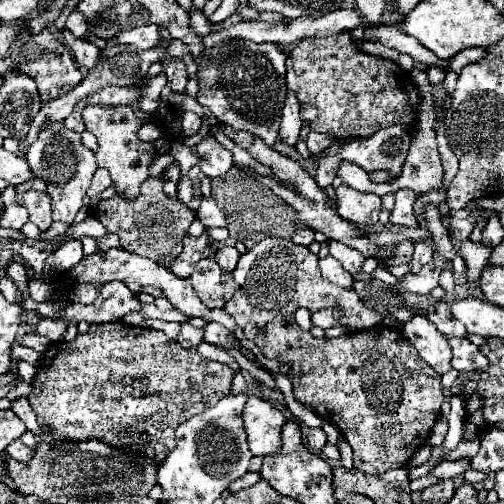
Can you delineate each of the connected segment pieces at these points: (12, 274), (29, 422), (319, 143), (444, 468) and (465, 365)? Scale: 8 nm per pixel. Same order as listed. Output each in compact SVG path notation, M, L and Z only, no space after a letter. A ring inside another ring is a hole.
M12 262L7 269L7 275L12 279L23 296L27 296L29 294L28 278L26 276L26 271L21 264Z
M18 397L18 399L14 399L14 401L10 403L10 407L12 407L12 411L26 423L26 429L32 431L36 437L40 437L40 425L38 425L38 421L36 421L36 415L34 415L28 399L26 399L26 397Z
M311 131L307 136L307 148L312 154L321 153L331 144L329 135Z
M458 459L458 461L442 461L432 475L436 475L438 479L450 479L450 477L460 477L464 475L464 471L470 469L470 459Z
M466 337L462 339L448 339L452 347L452 367L456 371L484 371L488 365L488 359L480 355L478 347L472 345Z

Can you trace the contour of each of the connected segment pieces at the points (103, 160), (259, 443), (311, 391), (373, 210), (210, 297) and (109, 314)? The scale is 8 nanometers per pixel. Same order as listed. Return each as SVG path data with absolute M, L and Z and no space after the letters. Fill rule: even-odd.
M86 105L82 111L84 125L90 133L96 135L98 139L98 153L96 153L96 163L98 167L108 169L112 177L112 185L116 193L124 199L136 199L140 195L140 185L150 177L148 169L152 161L160 155L154 141L142 141L138 137L138 119L134 115L132 107L112 107L112 105Z
M250 395L242 413L244 431L252 455L276 455L280 445L280 431L286 423L284 413L270 401Z
M276 317L262 327L262 331L258 331L254 323L248 323L244 327L244 337L250 339L264 357L278 359L280 363L292 363L288 377L294 385L294 397L312 407L320 419L334 423L334 427L340 429L354 449L354 467L364 473L380 475L388 469L404 467L426 443L440 417L440 405L444 403L442 377L418 355L398 329L382 327L382 333L378 329L368 329L360 333L346 333L336 339L314 339L308 331L296 325L294 317Z
M348 185L336 189L336 211L342 219L358 225L376 225L382 201L376 193L362 193Z
M208 257L196 263L190 283L202 303L210 309L222 309L234 295L234 277L220 269L220 265Z
M120 281L102 285L98 297L90 305L72 303L54 319L70 321L88 321L88 323L114 323L122 321L130 311L142 311L138 297Z

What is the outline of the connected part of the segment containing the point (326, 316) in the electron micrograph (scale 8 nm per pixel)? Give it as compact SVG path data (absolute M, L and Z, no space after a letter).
M322 309L322 311L316 311L312 313L312 323L316 327L322 327L322 329L328 329L332 325L338 325L338 319L342 317L342 311L340 309Z

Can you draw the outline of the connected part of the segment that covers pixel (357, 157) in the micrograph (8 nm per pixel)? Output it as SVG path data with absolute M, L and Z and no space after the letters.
M402 125L380 129L370 139L354 139L340 149L340 157L354 161L364 171L386 171L392 179L400 177L412 135Z

